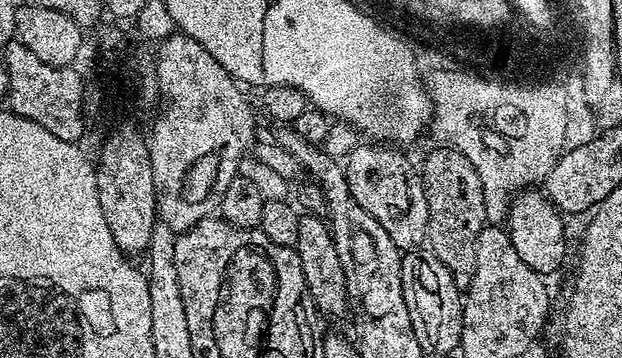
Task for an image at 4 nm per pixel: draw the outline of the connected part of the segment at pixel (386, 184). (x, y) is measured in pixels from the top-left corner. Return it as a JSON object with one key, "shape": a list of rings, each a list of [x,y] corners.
{"shape":[[[364,142],[360,144],[352,153],[349,154],[348,160],[344,164],[344,173],[346,182],[350,186],[350,194],[373,218],[380,223],[382,230],[390,234],[390,238],[401,250],[416,250],[421,247],[420,244],[429,239],[428,237],[428,199],[421,173],[399,152],[399,147],[385,146],[380,142]]]}

